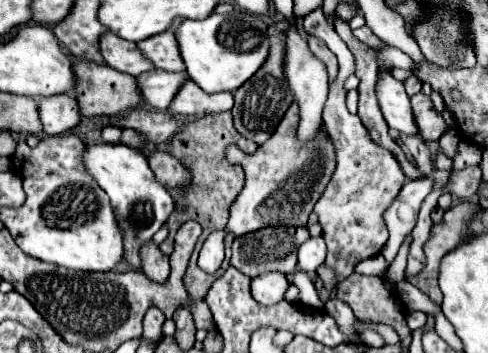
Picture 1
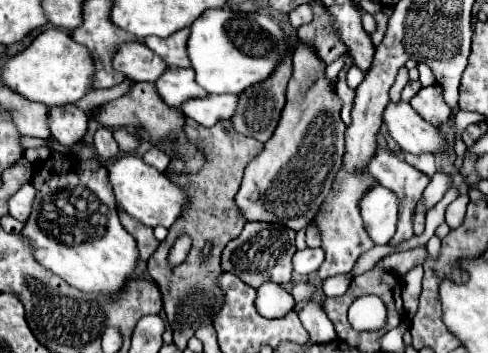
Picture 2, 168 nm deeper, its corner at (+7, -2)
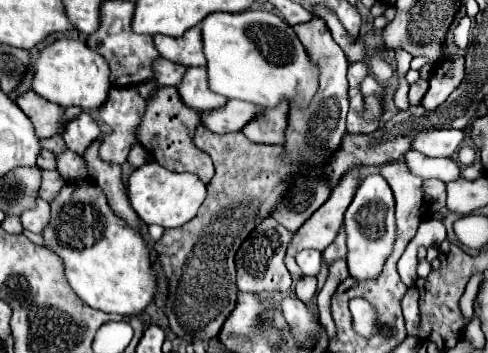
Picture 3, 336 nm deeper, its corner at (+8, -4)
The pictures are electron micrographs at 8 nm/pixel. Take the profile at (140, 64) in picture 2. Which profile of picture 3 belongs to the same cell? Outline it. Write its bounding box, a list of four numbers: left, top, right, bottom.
[152,57,186,85]

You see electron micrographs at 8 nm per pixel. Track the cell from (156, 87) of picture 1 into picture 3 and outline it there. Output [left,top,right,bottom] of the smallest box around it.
[176,67,226,111]

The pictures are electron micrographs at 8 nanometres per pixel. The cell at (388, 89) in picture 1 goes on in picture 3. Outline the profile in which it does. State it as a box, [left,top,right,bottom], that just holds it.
[410,129,464,157]

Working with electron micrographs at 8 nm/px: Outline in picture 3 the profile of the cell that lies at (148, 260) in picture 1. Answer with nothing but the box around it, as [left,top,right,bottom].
[82,139,144,231]

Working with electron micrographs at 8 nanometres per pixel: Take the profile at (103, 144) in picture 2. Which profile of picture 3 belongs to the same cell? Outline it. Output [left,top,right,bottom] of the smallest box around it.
[98,87,144,165]

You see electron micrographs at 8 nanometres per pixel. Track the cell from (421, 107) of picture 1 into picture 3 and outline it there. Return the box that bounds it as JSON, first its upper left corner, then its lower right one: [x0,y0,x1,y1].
[420,57,462,111]

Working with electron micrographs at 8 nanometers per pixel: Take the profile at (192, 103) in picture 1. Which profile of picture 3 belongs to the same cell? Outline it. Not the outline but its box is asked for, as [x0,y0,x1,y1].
[202,99,260,133]

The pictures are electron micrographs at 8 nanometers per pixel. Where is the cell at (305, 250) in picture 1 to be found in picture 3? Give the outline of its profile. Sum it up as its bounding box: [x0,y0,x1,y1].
[296,249,322,275]

